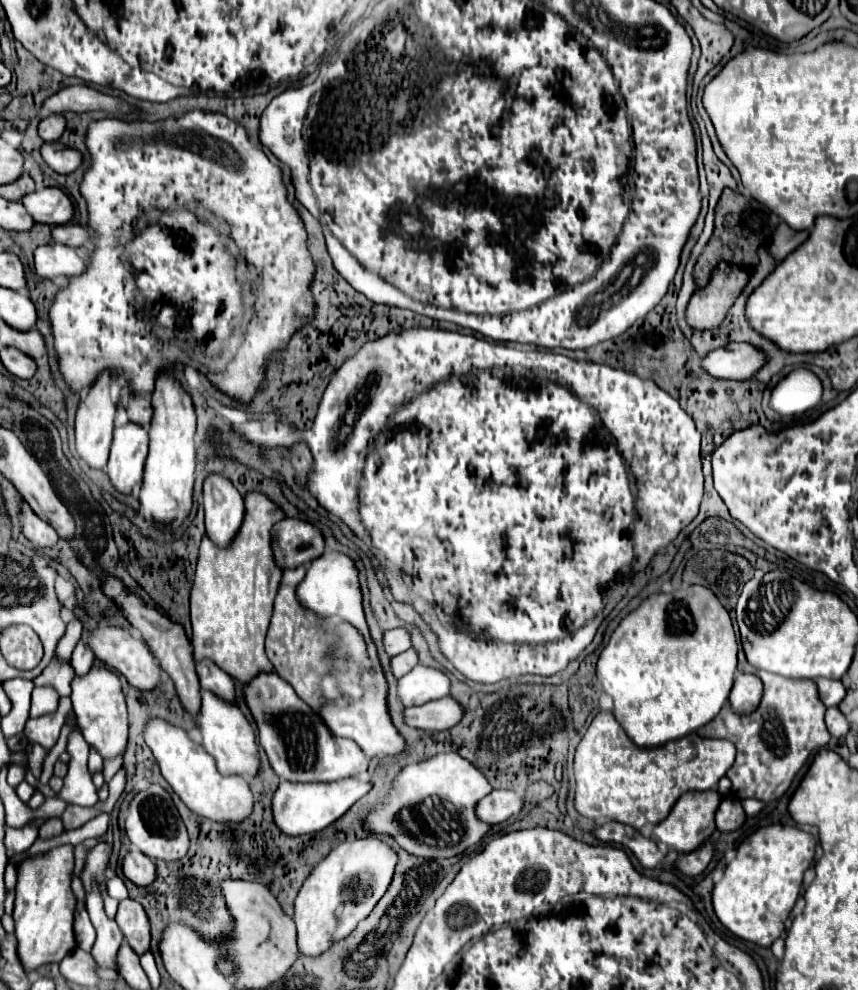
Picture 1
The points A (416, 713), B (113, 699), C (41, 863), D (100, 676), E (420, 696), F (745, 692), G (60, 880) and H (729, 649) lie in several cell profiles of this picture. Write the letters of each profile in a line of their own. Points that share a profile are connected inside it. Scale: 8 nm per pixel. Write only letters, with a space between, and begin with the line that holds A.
A
B D
C G
E
F
H

